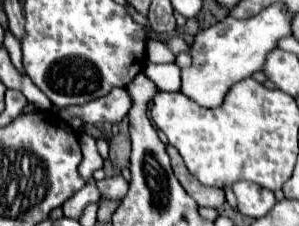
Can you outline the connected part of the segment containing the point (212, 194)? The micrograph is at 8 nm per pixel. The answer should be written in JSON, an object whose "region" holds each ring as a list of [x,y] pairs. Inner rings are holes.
{"region":[[[168,146],[168,154],[170,154],[172,168],[174,168],[174,174],[176,174],[178,182],[196,200],[198,206],[220,208],[226,202],[224,190],[216,190],[214,186],[200,186],[200,182],[196,182],[196,178],[192,178],[192,174],[188,174],[188,168],[184,166],[184,162],[182,162],[182,158],[180,158],[180,154],[174,146]]]}

